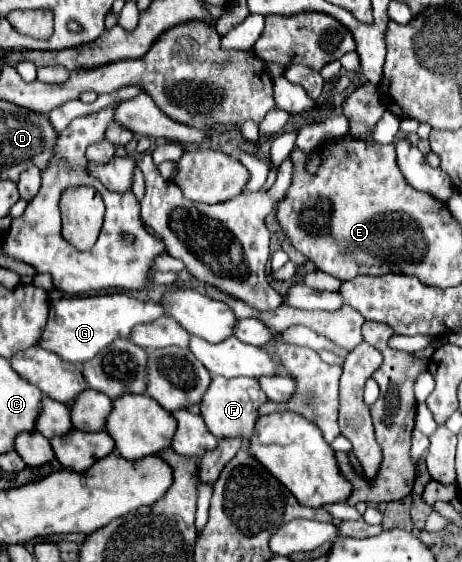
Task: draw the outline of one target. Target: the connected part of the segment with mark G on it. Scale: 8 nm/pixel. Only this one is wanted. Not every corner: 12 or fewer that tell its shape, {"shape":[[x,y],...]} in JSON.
{"shape":[[127,293],[51,301],[39,345],[71,363],[93,359],[159,303]]}

